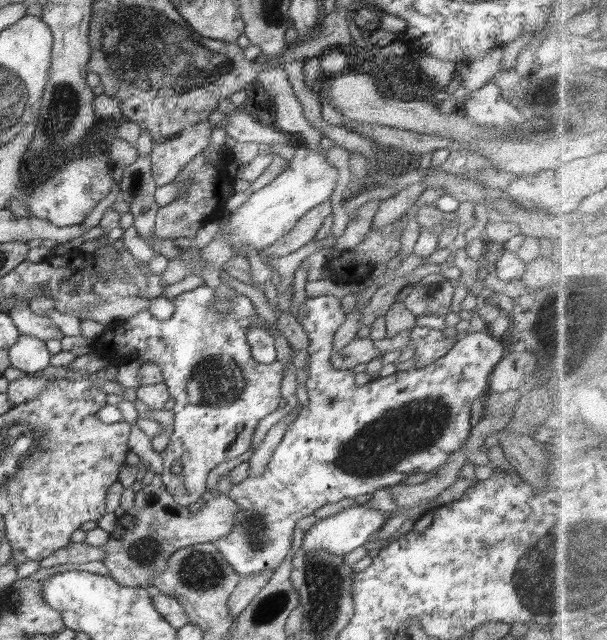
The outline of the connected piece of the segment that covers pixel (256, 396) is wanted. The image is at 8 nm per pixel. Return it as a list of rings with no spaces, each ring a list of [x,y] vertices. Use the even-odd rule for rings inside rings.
[[[222,273],[220,287],[209,287],[202,283],[200,287],[194,287],[194,293],[190,293],[190,299],[184,299],[186,305],[176,307],[176,321],[160,320],[150,315],[150,311],[142,309],[134,317],[128,317],[122,321],[107,325],[106,329],[94,340],[93,351],[102,353],[108,357],[126,357],[126,361],[132,361],[142,356],[150,363],[155,363],[163,373],[163,382],[166,384],[169,395],[176,400],[174,424],[169,439],[169,445],[163,451],[161,457],[164,461],[162,480],[164,487],[175,502],[182,507],[194,505],[202,496],[208,496],[206,479],[209,473],[222,462],[234,461],[234,458],[247,453],[251,447],[254,428],[269,413],[279,409],[281,397],[282,378],[284,365],[278,359],[274,365],[258,363],[250,353],[247,342],[247,331],[250,324],[264,326],[271,329],[260,315],[256,313],[250,298],[238,293],[229,284],[230,275]],[[228,299],[232,308],[226,312],[216,312],[208,308],[210,301]]]

